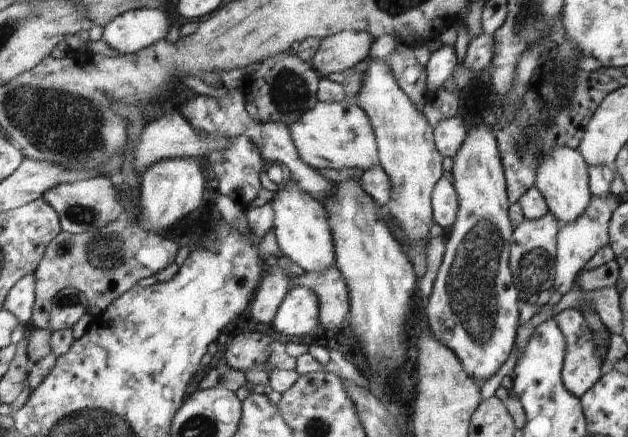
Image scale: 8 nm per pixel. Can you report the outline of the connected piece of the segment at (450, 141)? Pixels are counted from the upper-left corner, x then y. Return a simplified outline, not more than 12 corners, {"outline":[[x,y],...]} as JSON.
{"outline":[[460,116],[440,120],[433,129],[437,149],[454,158],[467,132]]}

